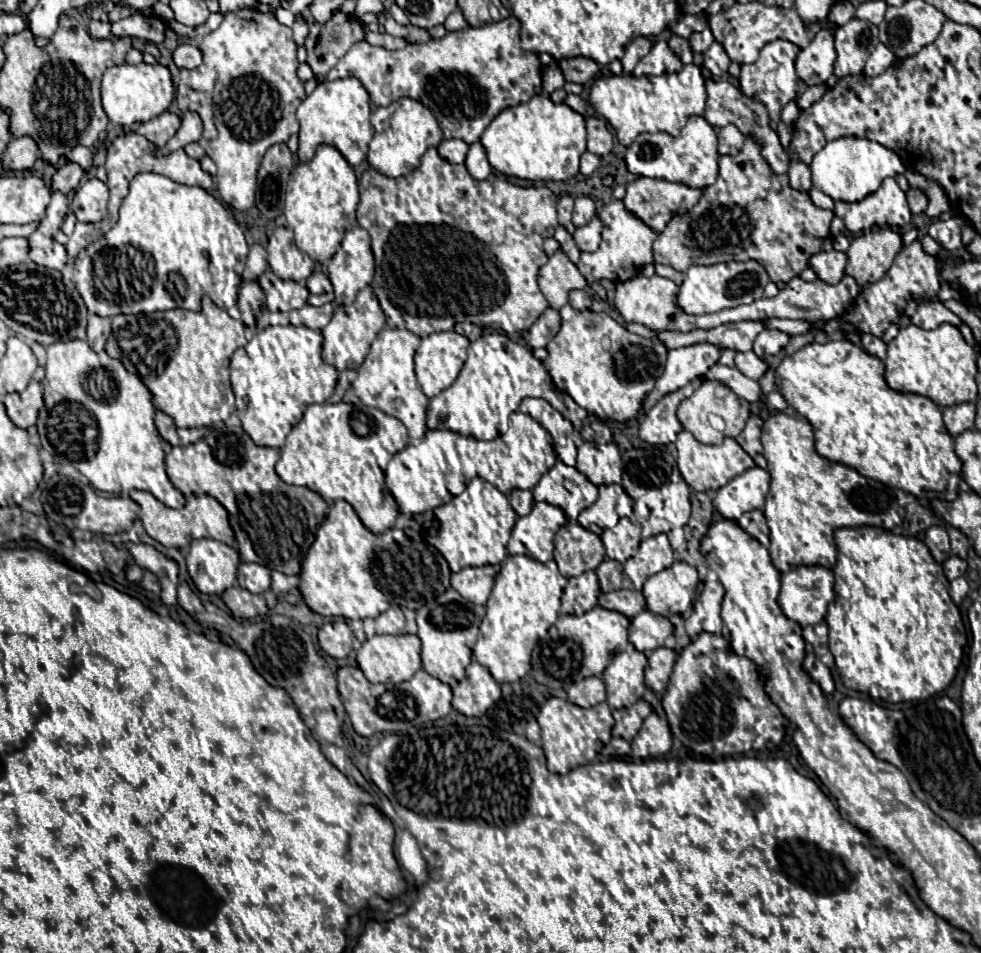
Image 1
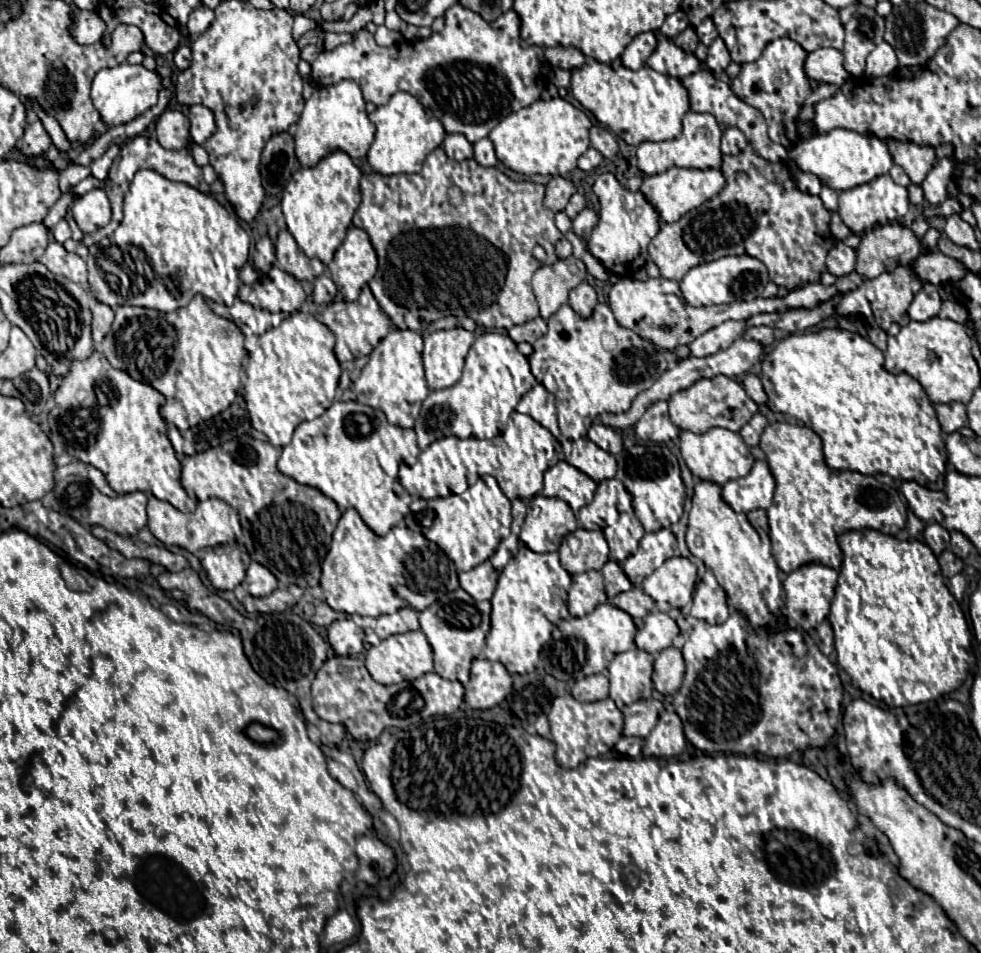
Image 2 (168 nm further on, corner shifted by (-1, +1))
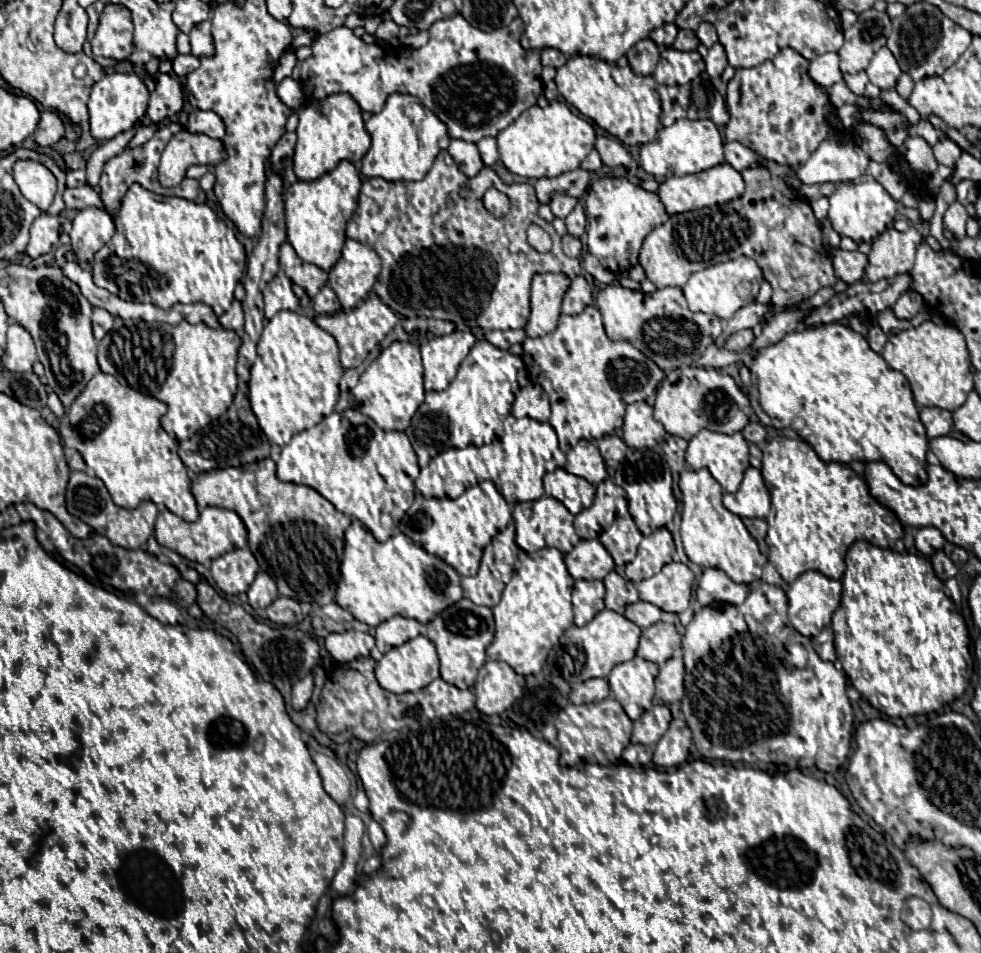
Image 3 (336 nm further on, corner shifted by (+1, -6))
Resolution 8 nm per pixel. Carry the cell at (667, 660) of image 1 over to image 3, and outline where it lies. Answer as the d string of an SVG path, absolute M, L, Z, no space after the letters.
M673 656L665 664L661 664L655 686L657 696L665 704L677 704L683 698L683 670L683 658L679 656Z

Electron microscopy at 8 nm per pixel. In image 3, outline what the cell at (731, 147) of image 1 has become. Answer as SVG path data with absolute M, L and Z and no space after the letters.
M725 142L725 158L739 172L743 168L753 168L761 164L761 156L751 148L743 146L741 142Z

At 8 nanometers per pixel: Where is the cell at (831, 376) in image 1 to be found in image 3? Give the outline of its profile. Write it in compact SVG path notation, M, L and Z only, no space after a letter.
M823 324L819 328L805 328L805 330L795 330L791 334L787 334L781 342L769 346L769 348L763 348L763 352L759 352L759 356L755 358L755 362L751 364L751 388L749 388L749 400L751 400L751 406L755 410L755 414L761 418L761 422L765 426L775 426L777 430L783 430L783 428L793 428L807 444L813 446L813 450L817 452L817 456L823 460L823 462L839 462L839 464L851 464L851 462L885 462L893 472L895 476L899 476L899 480L903 484L909 484L909 486L921 486L927 482L927 470L925 470L925 462L927 462L927 452L929 452L929 438L927 438L927 432L925 432L925 426L919 418L919 408L913 400L913 394L911 394L911 388L907 384L907 378L901 374L901 372L895 372L887 366L887 362L883 360L881 354L873 352L867 344L867 340L853 332L849 326L845 324Z

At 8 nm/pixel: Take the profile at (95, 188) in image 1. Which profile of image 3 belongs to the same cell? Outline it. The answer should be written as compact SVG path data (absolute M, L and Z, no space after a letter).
M103 208L79 210L71 222L71 246L81 264L91 262L93 254L109 242L115 232L113 218Z

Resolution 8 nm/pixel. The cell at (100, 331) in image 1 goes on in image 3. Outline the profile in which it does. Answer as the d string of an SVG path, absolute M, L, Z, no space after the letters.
M93 308L91 322L93 334L97 342L113 329L113 316L107 310L103 310L103 308Z

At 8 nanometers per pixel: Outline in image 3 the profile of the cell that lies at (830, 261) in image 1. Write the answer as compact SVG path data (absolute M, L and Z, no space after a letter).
M833 250L833 268L835 276L843 280L845 284L855 284L863 278L867 266L867 256L861 252L849 252L849 250Z

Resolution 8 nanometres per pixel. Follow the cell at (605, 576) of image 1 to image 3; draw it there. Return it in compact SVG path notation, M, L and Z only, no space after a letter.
M609 572L603 580L605 588L607 588L607 596L605 596L605 608L613 610L613 612L623 612L623 608L627 604L633 604L639 600L639 592L637 586L633 582L629 582L627 578L619 576L617 572Z

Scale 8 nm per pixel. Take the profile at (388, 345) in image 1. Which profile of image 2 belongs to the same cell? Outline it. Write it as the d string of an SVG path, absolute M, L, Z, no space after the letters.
M409 329L389 331L389 335L373 349L369 363L361 371L361 377L353 383L357 401L383 411L391 425L413 427L421 403L429 395L429 387L425 383L425 373L423 373L421 349L423 349L423 341L417 331L409 331Z

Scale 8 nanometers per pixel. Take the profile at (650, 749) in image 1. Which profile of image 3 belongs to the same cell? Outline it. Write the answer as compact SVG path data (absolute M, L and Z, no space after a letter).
M671 720L669 730L663 734L663 738L655 744L653 750L653 764L669 768L685 762L689 756L691 746L691 730L683 720Z

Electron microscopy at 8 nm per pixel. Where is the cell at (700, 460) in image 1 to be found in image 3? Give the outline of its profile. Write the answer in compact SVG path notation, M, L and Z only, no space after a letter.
M701 430L697 436L693 436L689 440L689 446L685 450L685 462L687 462L689 470L707 468L725 492L737 492L739 484L743 480L743 474L749 468L749 450L747 450L747 446L749 444L745 442L745 438L739 432L727 436L727 434L719 434L719 432L711 432L711 430Z

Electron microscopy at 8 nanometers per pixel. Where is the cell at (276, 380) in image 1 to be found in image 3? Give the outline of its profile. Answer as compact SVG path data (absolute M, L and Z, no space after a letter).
M279 312L263 328L257 344L257 362L251 368L249 380L249 402L259 420L261 430L271 444L285 446L293 434L319 424L325 416L335 410L339 398L339 378L343 368L339 364L339 348L331 334L319 328L311 318L297 312Z

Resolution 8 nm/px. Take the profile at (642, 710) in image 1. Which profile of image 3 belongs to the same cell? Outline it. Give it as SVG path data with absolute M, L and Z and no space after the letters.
M643 712L643 716L633 722L633 734L631 734L633 744L653 746L661 736L663 736L663 730L659 728L653 712Z

